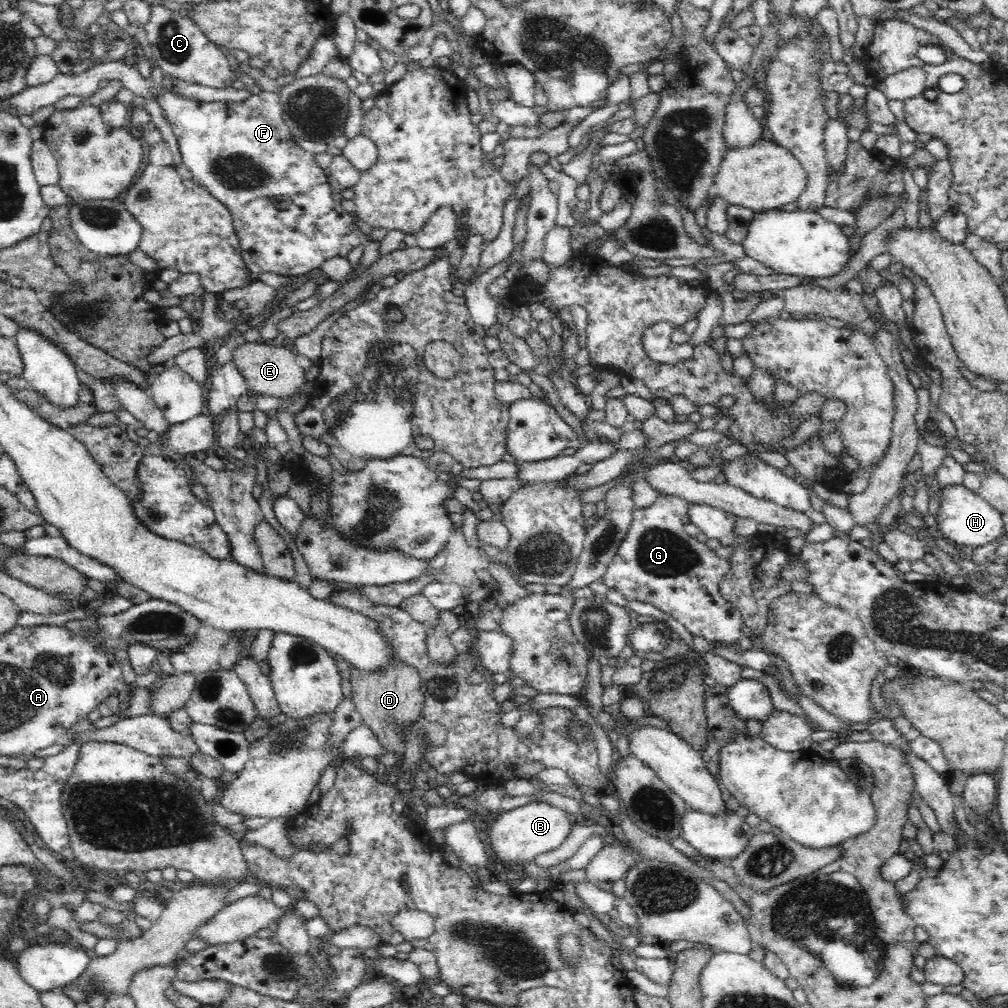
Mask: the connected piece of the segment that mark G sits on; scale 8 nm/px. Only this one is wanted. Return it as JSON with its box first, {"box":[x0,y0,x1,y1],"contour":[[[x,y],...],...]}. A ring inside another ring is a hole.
{"box":[601,494,744,645],"contour":[[[658,494],[658,498],[651,506],[634,508],[628,532],[618,546],[616,556],[610,562],[601,582],[609,589],[622,593],[627,601],[640,601],[659,608],[660,611],[680,621],[680,624],[692,635],[730,645],[740,641],[744,636],[741,614],[720,595],[722,578],[725,578],[726,572],[730,570],[729,560],[718,557],[706,543],[698,541],[696,537],[684,531],[682,516],[687,514],[688,506],[686,500],[679,496]]]}

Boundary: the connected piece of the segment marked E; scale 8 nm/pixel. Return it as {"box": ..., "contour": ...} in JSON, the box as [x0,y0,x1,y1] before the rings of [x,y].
{"box":[231,340,306,399],"contour":[[[259,340],[246,342],[238,346],[234,349],[231,358],[246,379],[246,384],[250,391],[285,399],[291,394],[297,393],[296,388],[306,382],[305,370],[299,366],[296,357],[297,355],[288,343],[276,346],[270,344],[270,342]]]}

